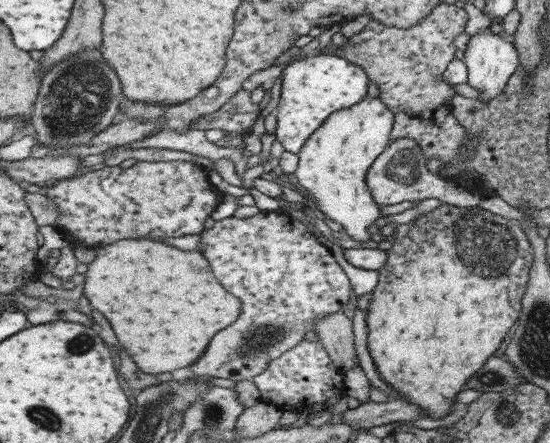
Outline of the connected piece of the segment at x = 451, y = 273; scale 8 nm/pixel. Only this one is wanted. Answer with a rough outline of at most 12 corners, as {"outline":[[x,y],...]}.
{"outline":[[448,203],[391,226],[378,372],[442,418],[517,321],[533,248]]}

